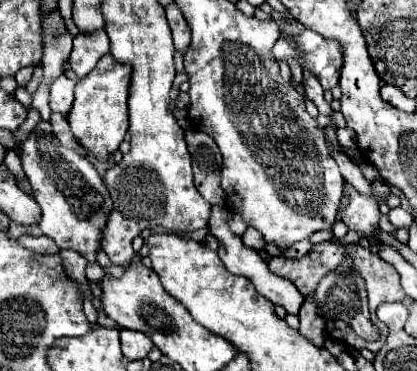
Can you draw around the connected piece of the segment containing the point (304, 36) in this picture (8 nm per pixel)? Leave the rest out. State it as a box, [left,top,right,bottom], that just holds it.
[273,30,343,90]

